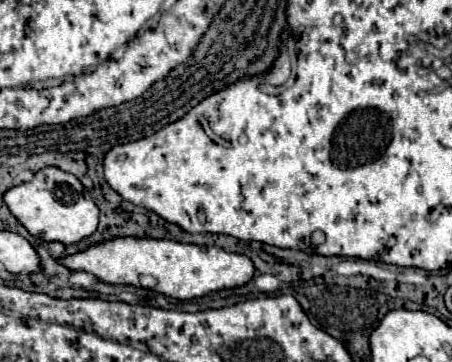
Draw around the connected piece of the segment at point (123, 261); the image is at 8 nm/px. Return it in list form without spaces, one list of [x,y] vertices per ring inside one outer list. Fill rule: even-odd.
[[[116,236],[102,240],[98,244],[88,246],[82,252],[68,254],[64,258],[58,258],[62,266],[68,270],[76,272],[88,272],[96,276],[96,280],[104,284],[126,284],[126,286],[138,286],[138,276],[148,274],[156,278],[154,290],[178,298],[178,300],[188,300],[188,298],[198,298],[208,292],[224,290],[224,288],[236,288],[246,284],[252,274],[254,266],[252,260],[244,254],[234,254],[226,252],[218,246],[196,246],[196,244],[182,244],[166,238],[138,238],[138,236]]]

